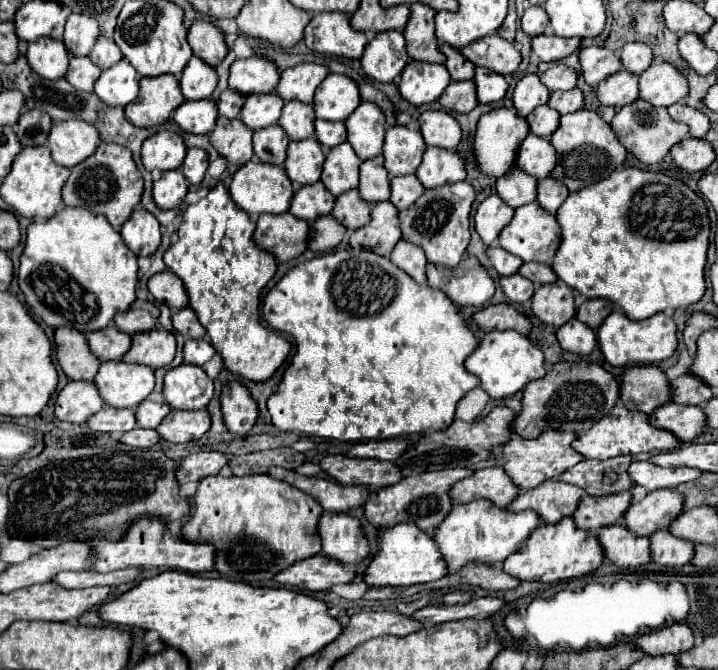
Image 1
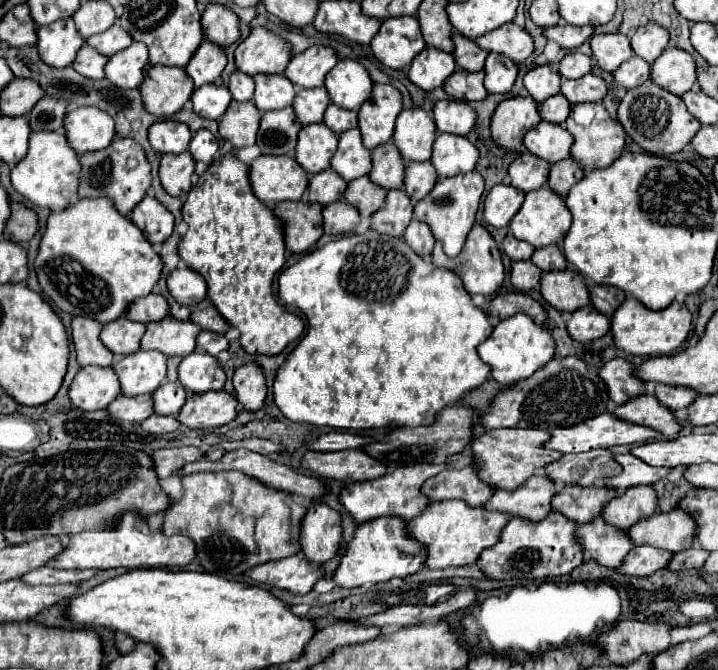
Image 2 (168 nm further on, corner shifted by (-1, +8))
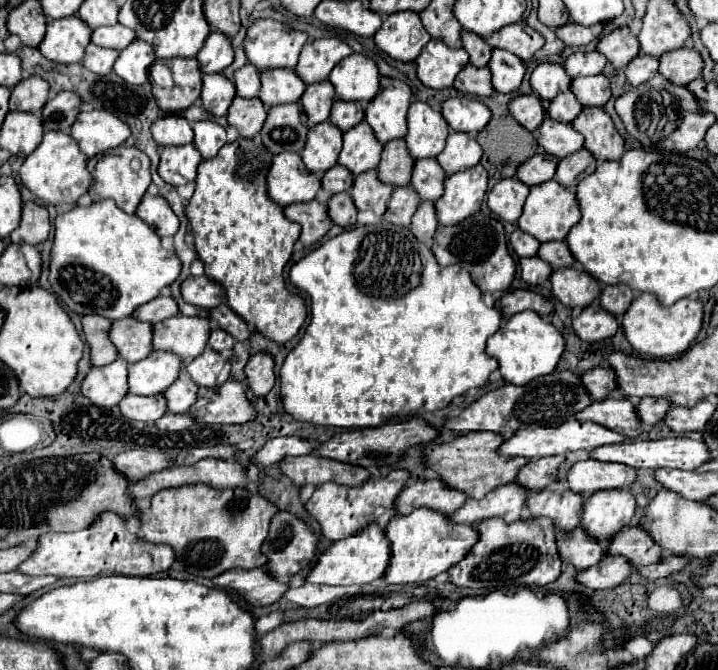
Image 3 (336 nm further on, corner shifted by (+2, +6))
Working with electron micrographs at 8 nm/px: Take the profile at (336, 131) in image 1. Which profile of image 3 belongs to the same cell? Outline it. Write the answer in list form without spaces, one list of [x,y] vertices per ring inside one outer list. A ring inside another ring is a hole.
[[[335,101],[333,109],[331,109],[331,115],[329,115],[329,121],[335,127],[339,127],[341,131],[349,131],[351,127],[355,127],[357,123],[363,121],[363,115],[365,115],[365,109],[363,109],[361,103]]]

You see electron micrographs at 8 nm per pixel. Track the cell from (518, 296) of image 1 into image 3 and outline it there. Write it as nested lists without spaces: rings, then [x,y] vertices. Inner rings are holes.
[[[539,257],[521,259],[519,265],[521,265],[521,279],[523,279],[527,285],[533,285],[533,287],[545,283],[545,281],[549,279],[551,271],[553,271],[553,269],[551,269],[545,261],[541,261]]]

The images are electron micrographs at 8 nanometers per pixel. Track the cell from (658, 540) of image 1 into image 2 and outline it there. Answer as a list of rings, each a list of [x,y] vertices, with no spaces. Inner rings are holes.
[[[648,545],[634,547],[628,557],[624,557],[622,565],[616,567],[618,573],[628,575],[628,577],[646,577],[652,575],[658,569],[664,569],[670,561],[672,553],[662,551],[662,549],[652,549]]]

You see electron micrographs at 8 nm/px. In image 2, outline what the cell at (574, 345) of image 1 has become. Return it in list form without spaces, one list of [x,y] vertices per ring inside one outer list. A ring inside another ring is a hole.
[[[592,305],[574,311],[568,319],[568,333],[574,341],[590,343],[604,337],[610,331],[610,319],[598,313]]]

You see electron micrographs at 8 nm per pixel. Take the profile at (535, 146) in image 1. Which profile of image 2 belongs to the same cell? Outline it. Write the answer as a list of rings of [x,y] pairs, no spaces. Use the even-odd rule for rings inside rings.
[[[542,121],[534,129],[530,129],[524,137],[524,145],[536,157],[546,159],[548,163],[558,163],[570,157],[570,147],[574,137],[560,125]]]

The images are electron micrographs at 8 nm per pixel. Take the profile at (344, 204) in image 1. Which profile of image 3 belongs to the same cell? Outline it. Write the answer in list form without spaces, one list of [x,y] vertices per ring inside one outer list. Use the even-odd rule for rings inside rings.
[[[377,171],[357,175],[351,189],[351,197],[358,209],[356,224],[371,226],[381,222],[391,193],[393,189],[389,185],[379,183]]]

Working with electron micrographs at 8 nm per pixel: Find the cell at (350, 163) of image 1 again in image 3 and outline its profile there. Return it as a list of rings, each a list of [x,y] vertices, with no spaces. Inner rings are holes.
[[[361,121],[357,127],[343,133],[343,149],[337,163],[347,167],[353,175],[361,175],[377,167],[381,149],[383,145],[373,139],[373,131],[369,131],[369,125]]]

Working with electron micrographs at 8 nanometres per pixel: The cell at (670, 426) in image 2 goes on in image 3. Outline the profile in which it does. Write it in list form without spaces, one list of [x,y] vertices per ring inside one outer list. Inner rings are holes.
[[[627,397],[597,401],[593,403],[593,407],[581,411],[581,415],[575,415],[575,419],[593,421],[603,427],[609,427],[611,431],[621,431],[621,435],[629,439],[637,439],[643,433],[635,405]]]

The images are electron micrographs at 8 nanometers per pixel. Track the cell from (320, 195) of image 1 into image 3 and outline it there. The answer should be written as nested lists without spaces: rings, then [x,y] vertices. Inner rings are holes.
[[[335,165],[329,171],[325,171],[325,175],[321,177],[321,187],[329,193],[341,193],[341,191],[349,191],[353,185],[353,175],[349,169]]]

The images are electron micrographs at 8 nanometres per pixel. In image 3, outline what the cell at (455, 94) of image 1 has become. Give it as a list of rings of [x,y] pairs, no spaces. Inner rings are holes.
[[[467,65],[459,71],[453,87],[463,93],[463,95],[473,95],[473,97],[489,97],[493,93],[493,85],[489,79],[489,69],[477,69],[473,65]]]

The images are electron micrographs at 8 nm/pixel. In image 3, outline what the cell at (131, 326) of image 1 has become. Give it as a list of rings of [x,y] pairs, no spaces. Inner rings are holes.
[[[159,295],[157,299],[153,299],[153,301],[137,307],[137,311],[133,313],[133,317],[155,325],[155,323],[159,323],[163,319],[169,319],[169,317],[177,315],[177,313],[179,313],[179,309],[177,309],[177,303],[173,301],[173,297]]]

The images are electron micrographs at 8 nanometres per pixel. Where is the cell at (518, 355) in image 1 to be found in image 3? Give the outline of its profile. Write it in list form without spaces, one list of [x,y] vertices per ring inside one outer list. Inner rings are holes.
[[[521,311],[505,321],[499,331],[489,337],[485,353],[499,361],[499,371],[507,383],[525,385],[541,375],[551,373],[559,363],[563,347],[563,335],[547,319],[541,319],[533,311]]]

